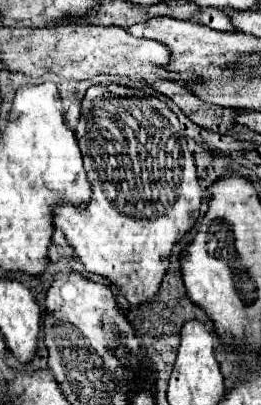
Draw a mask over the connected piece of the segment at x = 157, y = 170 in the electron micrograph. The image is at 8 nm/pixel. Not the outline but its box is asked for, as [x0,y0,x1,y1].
[55,84,203,306]

